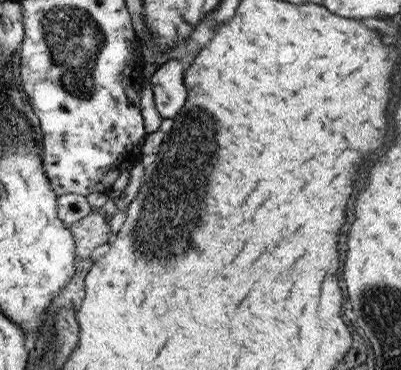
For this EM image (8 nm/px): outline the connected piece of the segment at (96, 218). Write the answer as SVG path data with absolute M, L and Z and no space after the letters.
M96 209L68 227L75 242L77 259L90 258L95 248L110 242L109 238L112 235L108 220Z

